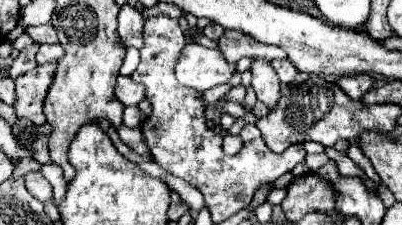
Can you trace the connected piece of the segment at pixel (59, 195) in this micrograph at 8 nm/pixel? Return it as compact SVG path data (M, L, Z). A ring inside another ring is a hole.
M43 165L41 173L43 173L43 177L47 177L47 181L53 187L53 203L59 205L65 197L65 187L67 187L67 183L63 179L63 169L59 165Z

